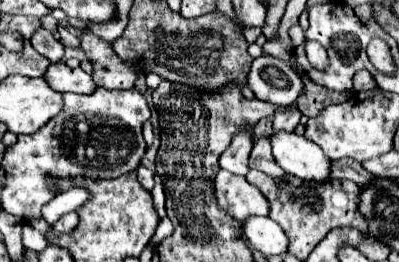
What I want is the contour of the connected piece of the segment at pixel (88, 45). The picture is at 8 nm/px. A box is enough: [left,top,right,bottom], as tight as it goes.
[81,31,139,89]

